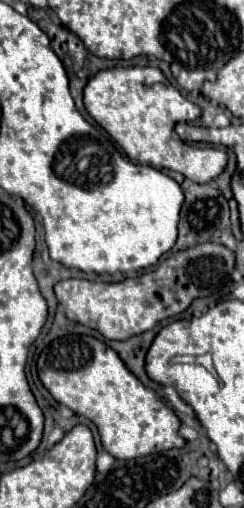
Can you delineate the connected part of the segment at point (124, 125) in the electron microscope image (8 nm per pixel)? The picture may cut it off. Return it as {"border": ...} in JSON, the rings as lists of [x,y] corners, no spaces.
{"border":[[[122,67],[96,73],[84,89],[84,105],[90,117],[104,127],[126,151],[128,159],[140,165],[172,169],[194,183],[214,181],[228,163],[228,155],[214,147],[190,147],[174,131],[176,123],[200,117],[200,107],[190,103],[162,75],[158,67]]]}

